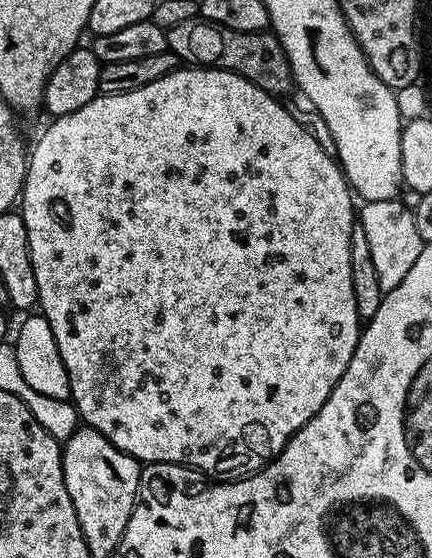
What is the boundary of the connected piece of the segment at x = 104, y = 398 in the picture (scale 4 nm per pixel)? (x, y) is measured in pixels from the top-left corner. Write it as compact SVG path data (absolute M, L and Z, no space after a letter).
M178 68L163 76L159 80L151 80L151 84L143 84L143 88L135 88L131 92L122 94L98 93L83 108L71 112L62 118L53 118L50 126L41 134L37 143L32 143L31 153L27 158L25 167L25 185L19 199L19 213L23 216L23 224L27 224L27 240L31 244L31 264L35 268L35 284L37 285L37 301L40 313L45 315L51 324L51 332L55 332L55 344L59 344L59 356L63 356L63 364L67 364L67 376L69 377L69 396L77 412L80 421L99 431L119 452L127 452L127 456L137 459L142 464L150 462L174 462L180 466L192 466L202 475L217 474L221 480L236 480L261 470L279 456L279 452L291 440L299 428L323 408L327 396L339 384L339 376L347 372L347 364L351 364L351 356L357 347L357 340L361 337L363 323L357 315L355 308L355 288L351 288L351 232L355 225L355 195L341 171L340 165L295 120L295 116L288 109L285 111L280 106L274 95L268 94L263 88L251 84L243 76L239 76L230 70L211 70L208 68Z

